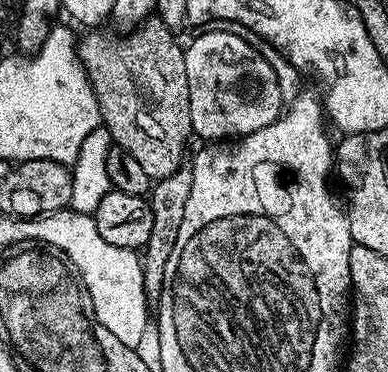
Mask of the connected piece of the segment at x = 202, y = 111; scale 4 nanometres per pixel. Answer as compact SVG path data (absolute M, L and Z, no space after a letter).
M207 29L200 32L189 45L186 44L185 75L189 84L189 113L192 132L205 141L221 141L257 132L275 122L283 111L283 93L279 73L251 45L245 43L242 34L234 30Z

